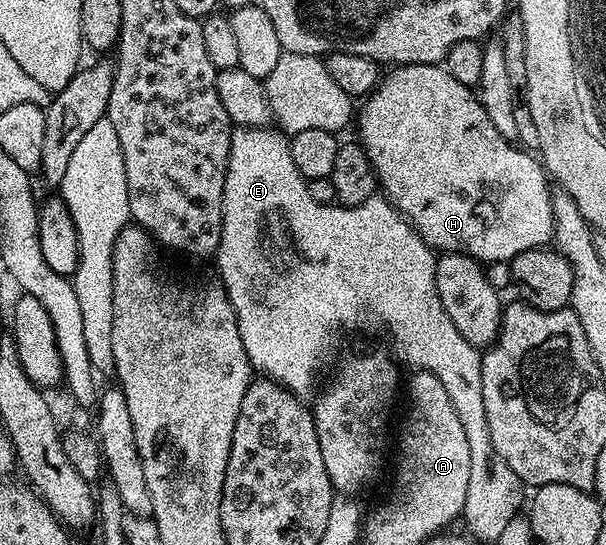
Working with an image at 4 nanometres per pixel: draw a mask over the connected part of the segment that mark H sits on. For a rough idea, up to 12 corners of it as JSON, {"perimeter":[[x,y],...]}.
{"perimeter":[[442,64],[356,116],[385,199],[487,265],[554,239],[552,185]]}

